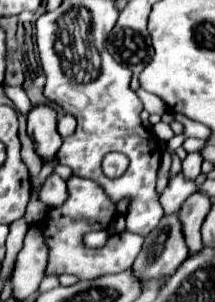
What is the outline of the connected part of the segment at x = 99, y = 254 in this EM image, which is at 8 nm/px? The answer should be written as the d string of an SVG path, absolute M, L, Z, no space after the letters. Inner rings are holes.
M71 177L67 181L69 199L63 207L51 209L43 221L39 221L35 227L43 231L47 245L49 245L49 265L47 275L63 275L73 273L79 279L93 279L101 277L105 273L121 273L132 267L138 253L141 251L144 239L140 235L124 231L110 236L105 246L100 249L83 247L81 239L87 231L93 229L107 229L107 225L115 217L115 205L109 201L109 197L103 193L103 189L91 181L81 177Z

